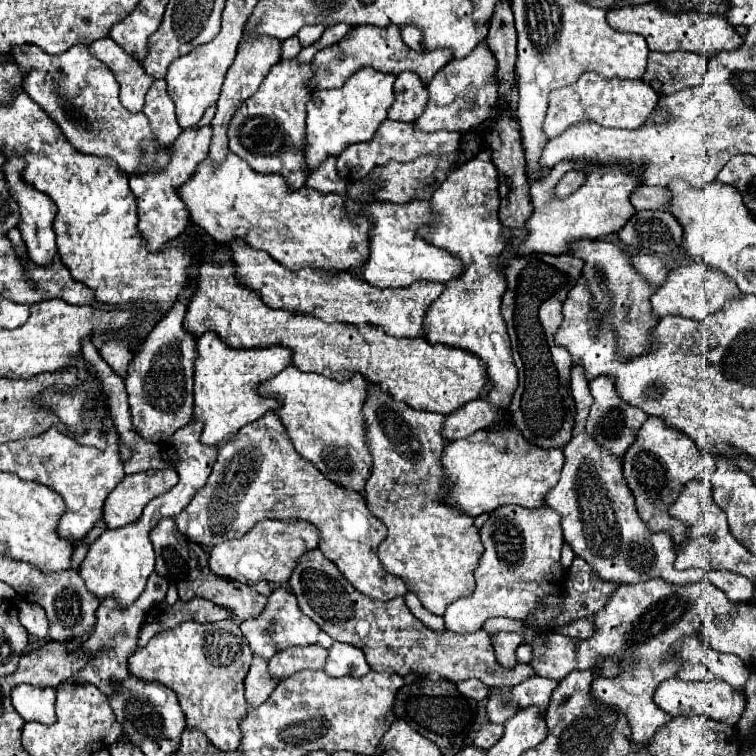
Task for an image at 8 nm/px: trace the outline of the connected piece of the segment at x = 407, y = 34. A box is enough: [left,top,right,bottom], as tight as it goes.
[402,24,426,52]

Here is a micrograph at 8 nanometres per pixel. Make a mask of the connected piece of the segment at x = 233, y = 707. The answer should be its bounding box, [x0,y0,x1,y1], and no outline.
[128,618,252,750]

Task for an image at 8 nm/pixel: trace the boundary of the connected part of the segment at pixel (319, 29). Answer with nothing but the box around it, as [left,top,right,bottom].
[298,24,324,46]

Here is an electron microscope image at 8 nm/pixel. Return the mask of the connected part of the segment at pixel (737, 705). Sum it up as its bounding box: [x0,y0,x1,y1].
[654,678,746,726]

